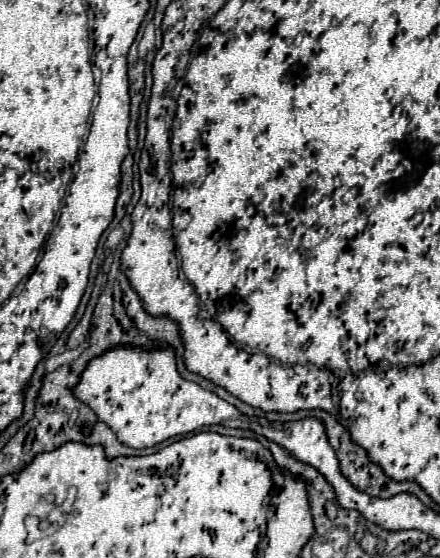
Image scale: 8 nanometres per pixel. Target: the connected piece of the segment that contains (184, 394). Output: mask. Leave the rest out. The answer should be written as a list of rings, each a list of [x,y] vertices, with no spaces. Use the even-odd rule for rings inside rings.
[[[115,345],[87,363],[71,393],[89,405],[99,421],[115,431],[123,445],[133,449],[153,447],[169,437],[195,431],[203,425],[221,423],[223,419],[237,415],[233,405],[177,373],[175,355],[169,345],[153,345],[151,349]]]

